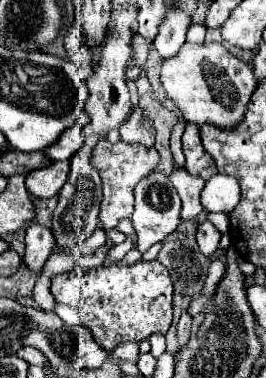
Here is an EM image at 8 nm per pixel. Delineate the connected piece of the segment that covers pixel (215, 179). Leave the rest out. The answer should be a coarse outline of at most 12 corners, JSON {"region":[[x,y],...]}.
{"region":[[214,174],[202,190],[206,212],[230,214],[238,180]]}

